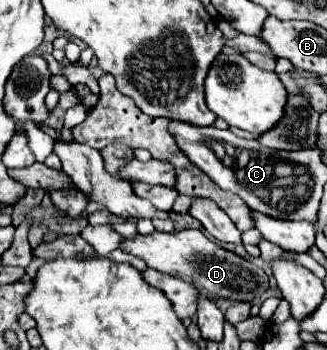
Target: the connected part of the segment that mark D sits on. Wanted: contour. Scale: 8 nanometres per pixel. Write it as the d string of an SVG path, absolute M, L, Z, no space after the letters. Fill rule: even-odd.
M183 229L177 233L159 233L135 235L133 239L123 239L119 245L121 251L131 253L147 263L147 267L161 273L179 277L199 289L201 295L209 299L231 299L231 301L255 301L265 289L269 289L269 279L263 269L255 267L247 259L221 249L217 243L209 241L197 229Z

